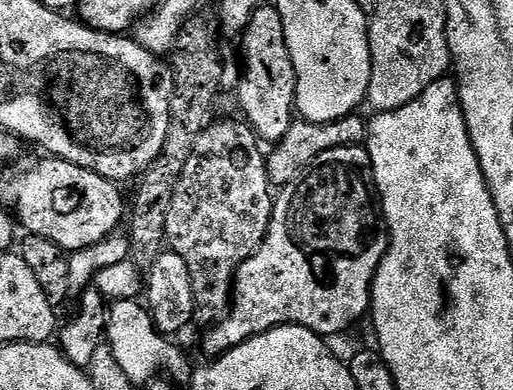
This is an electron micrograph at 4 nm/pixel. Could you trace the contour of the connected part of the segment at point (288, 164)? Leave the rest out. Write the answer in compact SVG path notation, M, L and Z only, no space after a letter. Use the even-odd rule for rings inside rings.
M358 115L344 117L341 121L332 121L329 125L301 119L295 120L290 130L284 135L284 139L271 148L274 150L269 150L266 158L266 170L270 184L274 187L293 187L319 164L320 159L349 145L362 145L367 137L367 122L361 121Z

